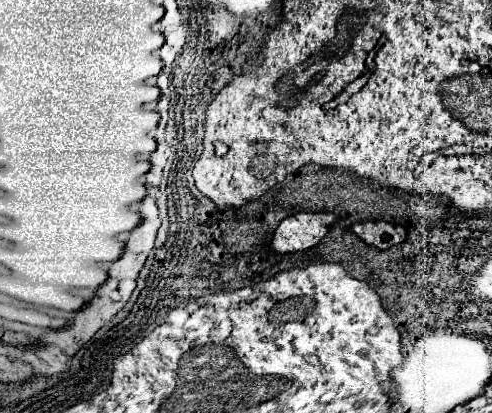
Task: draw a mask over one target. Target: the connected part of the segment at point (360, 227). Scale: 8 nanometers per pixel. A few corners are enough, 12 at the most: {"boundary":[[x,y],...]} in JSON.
{"boundary":[[359,222],[351,230],[369,246],[387,250],[407,240],[389,222]]}

